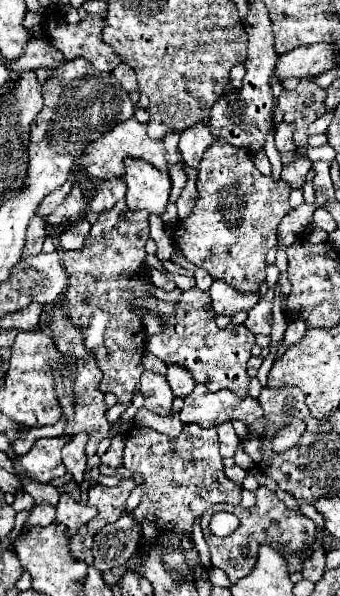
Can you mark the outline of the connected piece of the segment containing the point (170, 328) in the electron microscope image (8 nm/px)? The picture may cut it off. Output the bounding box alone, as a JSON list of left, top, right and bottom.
[147,288,255,398]

